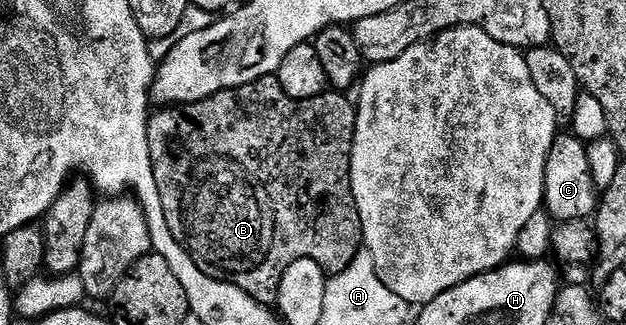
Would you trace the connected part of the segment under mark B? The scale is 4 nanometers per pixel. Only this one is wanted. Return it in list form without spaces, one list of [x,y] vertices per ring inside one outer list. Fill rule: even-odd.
[[[278,74],[266,75],[257,81],[249,81],[249,85],[234,87],[216,95],[205,97],[196,103],[180,103],[167,105],[159,112],[152,114],[147,120],[147,136],[149,137],[149,157],[153,161],[153,177],[157,177],[157,193],[161,193],[161,205],[165,205],[165,221],[169,221],[169,233],[197,261],[197,265],[209,277],[226,279],[235,283],[249,297],[259,303],[268,305],[276,302],[281,285],[281,277],[293,261],[312,259],[321,265],[328,276],[340,275],[342,271],[357,257],[364,246],[361,229],[361,213],[357,213],[357,201],[351,188],[351,154],[355,140],[356,104],[347,100],[346,94],[328,89],[317,97],[294,99],[281,89]]]

